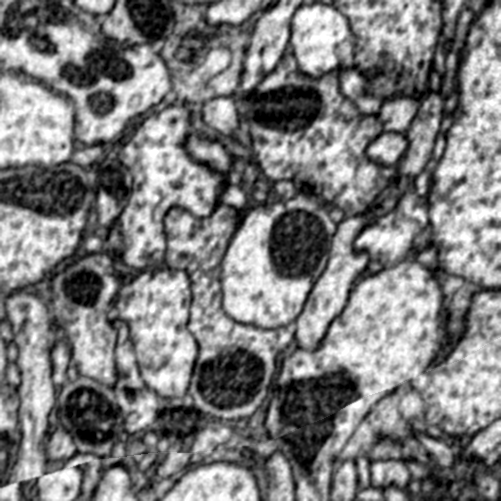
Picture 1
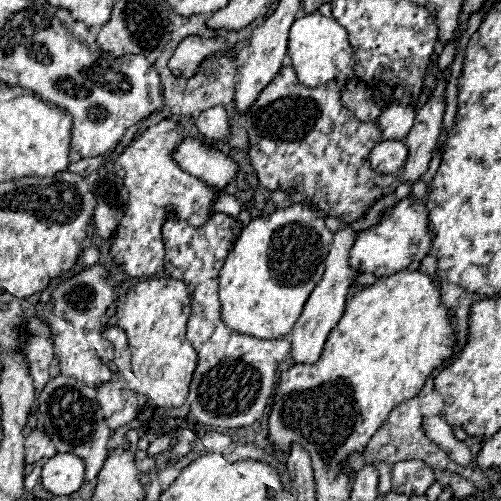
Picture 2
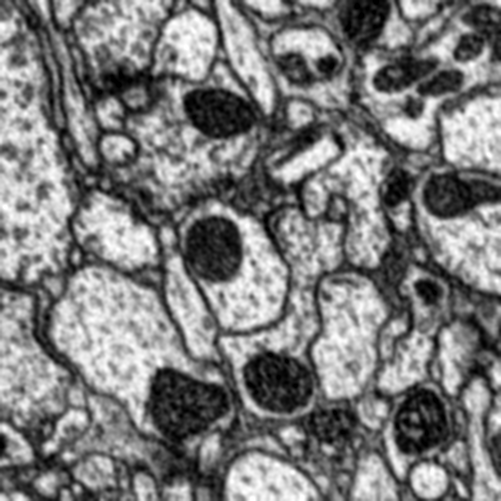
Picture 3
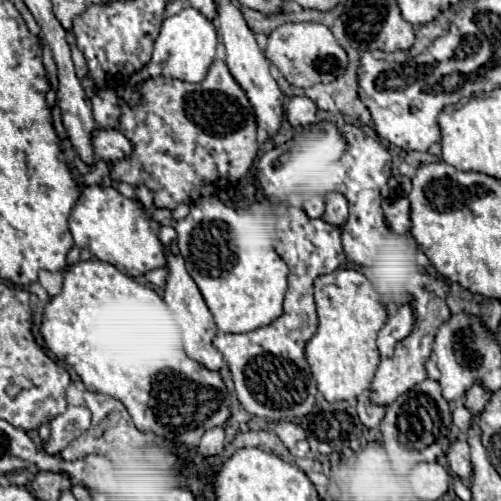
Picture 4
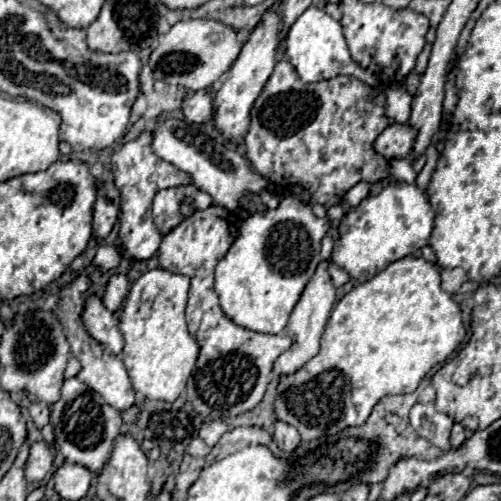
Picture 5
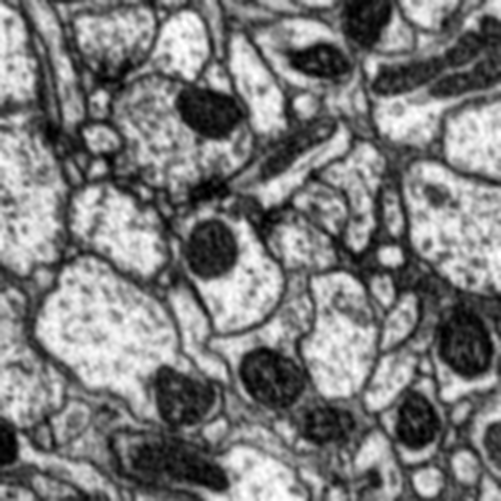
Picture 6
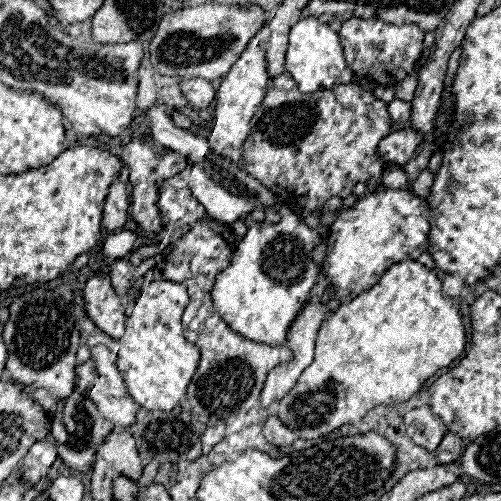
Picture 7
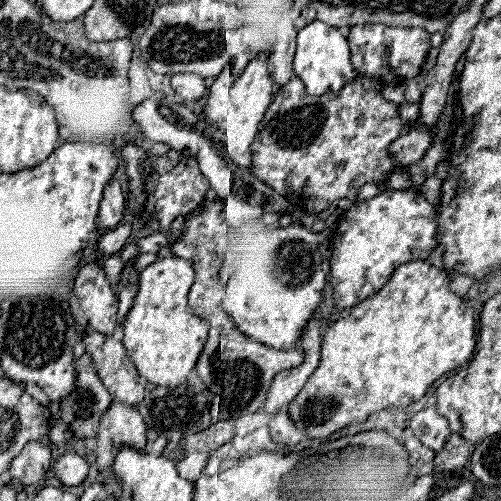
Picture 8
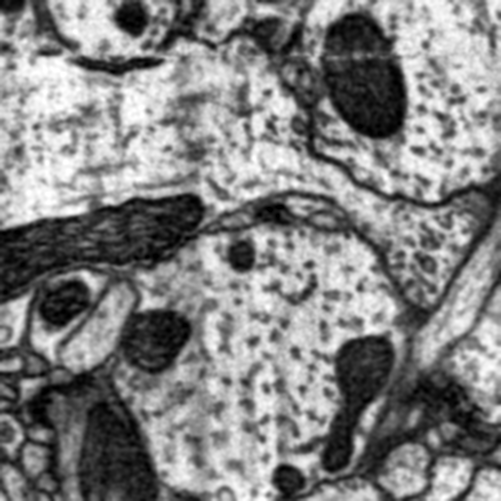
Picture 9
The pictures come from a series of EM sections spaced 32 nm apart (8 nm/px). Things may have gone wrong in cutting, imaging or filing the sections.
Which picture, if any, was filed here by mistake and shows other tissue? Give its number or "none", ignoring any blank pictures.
9

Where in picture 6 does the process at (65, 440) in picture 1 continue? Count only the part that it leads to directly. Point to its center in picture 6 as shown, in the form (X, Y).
(466, 469)

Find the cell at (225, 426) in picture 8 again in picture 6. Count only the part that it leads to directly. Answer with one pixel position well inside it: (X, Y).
(287, 430)

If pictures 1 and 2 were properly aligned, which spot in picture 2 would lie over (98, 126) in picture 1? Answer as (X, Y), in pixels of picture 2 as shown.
(95, 136)

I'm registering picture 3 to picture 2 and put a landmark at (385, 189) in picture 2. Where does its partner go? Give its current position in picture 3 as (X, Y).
(124, 183)

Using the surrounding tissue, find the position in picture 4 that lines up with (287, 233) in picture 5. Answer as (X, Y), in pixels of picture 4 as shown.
(213, 233)

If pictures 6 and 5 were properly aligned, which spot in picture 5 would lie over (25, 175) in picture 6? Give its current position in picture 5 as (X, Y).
(475, 175)

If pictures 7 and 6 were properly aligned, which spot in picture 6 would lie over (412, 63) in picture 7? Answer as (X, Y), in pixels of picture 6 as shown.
(82, 53)

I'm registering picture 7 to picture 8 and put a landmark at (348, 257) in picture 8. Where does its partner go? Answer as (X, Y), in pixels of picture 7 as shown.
(341, 254)

